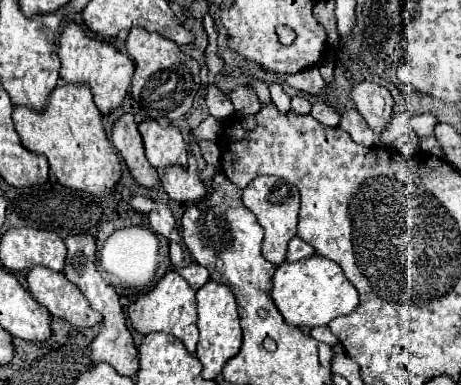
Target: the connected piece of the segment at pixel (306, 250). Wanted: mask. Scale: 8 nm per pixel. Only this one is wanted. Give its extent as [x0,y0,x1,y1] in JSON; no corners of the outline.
[286,236,314,262]

